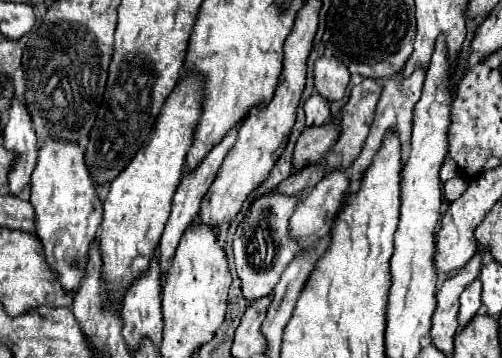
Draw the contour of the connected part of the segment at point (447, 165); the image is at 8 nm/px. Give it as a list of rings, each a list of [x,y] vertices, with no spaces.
[[[447,157],[440,169],[440,179],[442,182],[455,177],[458,174],[458,166],[455,161]]]

